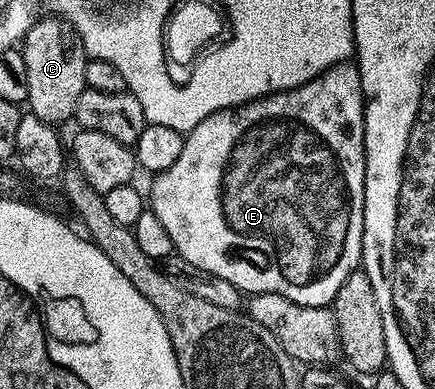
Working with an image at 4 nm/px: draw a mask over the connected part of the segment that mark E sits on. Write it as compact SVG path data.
M338 61L315 78L299 87L288 87L250 98L231 107L224 107L206 115L192 131L186 132L180 156L168 168L158 172L151 183L149 207L165 225L177 254L185 261L193 261L197 269L209 269L225 281L233 281L244 293L280 294L301 306L327 307L334 304L337 289L359 266L363 257L363 210L365 209L365 145L363 126L366 123L367 100L363 94L363 81L359 64Z

